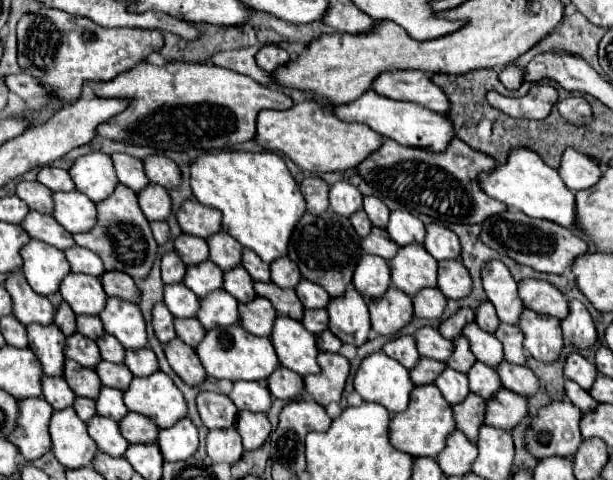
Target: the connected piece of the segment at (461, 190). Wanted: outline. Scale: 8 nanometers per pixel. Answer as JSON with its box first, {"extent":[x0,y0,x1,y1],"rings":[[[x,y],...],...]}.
{"extent":[355,138,507,224],"rings":[[[453,138],[443,152],[431,152],[427,148],[409,148],[393,140],[383,140],[379,150],[369,154],[355,166],[357,174],[381,196],[401,202],[411,212],[427,214],[441,222],[479,224],[485,216],[507,210],[505,204],[489,198],[477,184],[479,172],[495,168],[495,160],[483,152],[469,148],[459,138]]]}

